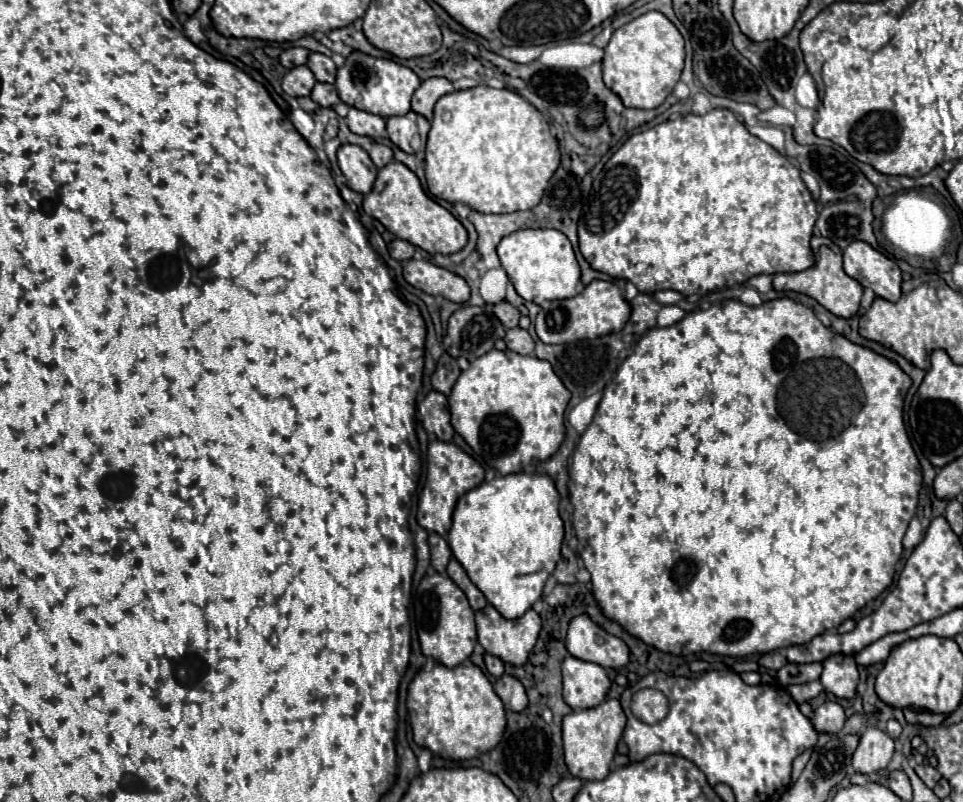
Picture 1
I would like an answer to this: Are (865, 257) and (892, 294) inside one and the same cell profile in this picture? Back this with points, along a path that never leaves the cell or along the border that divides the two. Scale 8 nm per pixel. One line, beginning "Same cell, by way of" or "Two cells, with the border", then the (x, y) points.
Same cell, by way of (893, 293)

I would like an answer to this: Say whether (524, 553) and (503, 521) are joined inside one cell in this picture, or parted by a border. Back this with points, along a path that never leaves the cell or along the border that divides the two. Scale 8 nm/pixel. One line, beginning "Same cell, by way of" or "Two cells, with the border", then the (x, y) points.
Same cell, by way of (524, 531)

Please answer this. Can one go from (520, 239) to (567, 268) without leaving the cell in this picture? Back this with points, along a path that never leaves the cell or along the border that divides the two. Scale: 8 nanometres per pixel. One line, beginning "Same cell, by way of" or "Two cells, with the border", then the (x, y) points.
Same cell, by way of (542, 258)

